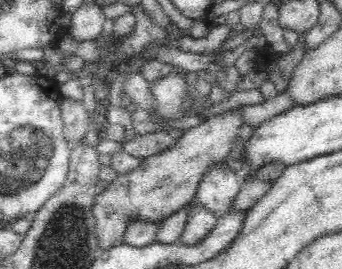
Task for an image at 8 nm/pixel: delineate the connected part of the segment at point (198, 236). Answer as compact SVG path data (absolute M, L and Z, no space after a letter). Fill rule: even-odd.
M194 200L190 203L190 215L188 221L179 238L180 242L186 246L201 243L214 229L218 217L208 211L203 205Z

